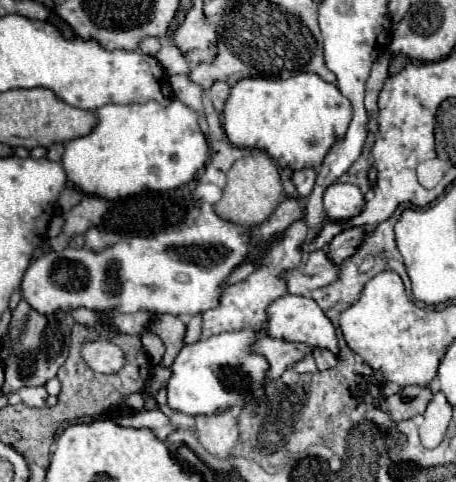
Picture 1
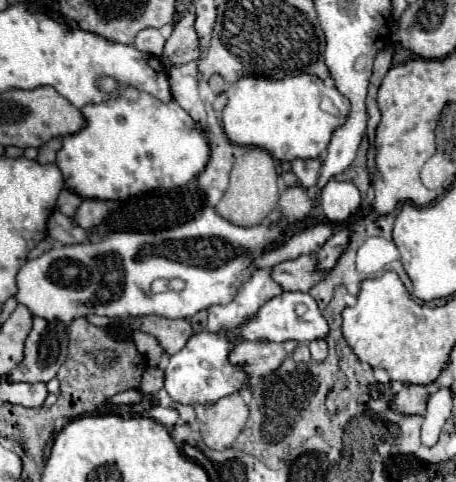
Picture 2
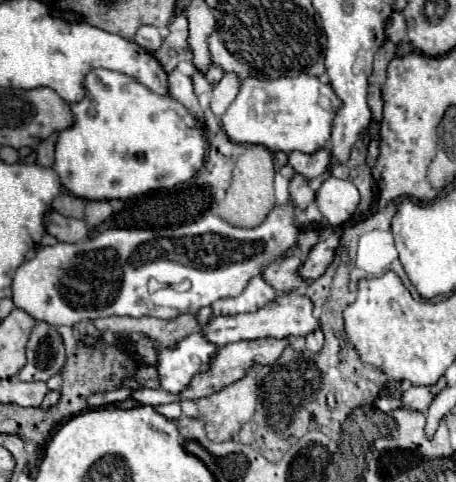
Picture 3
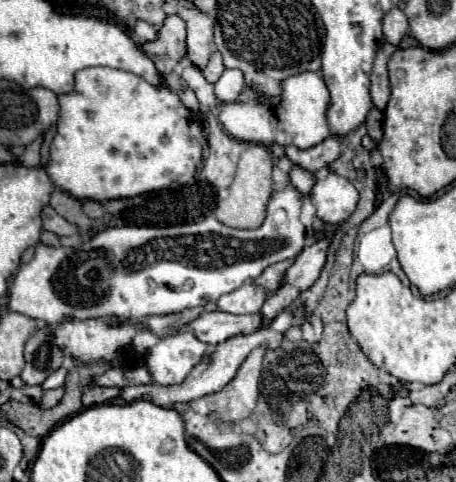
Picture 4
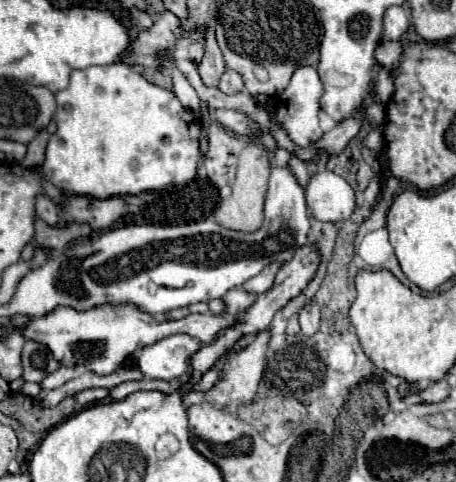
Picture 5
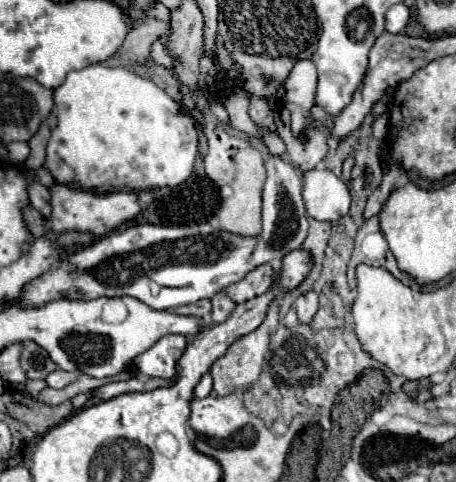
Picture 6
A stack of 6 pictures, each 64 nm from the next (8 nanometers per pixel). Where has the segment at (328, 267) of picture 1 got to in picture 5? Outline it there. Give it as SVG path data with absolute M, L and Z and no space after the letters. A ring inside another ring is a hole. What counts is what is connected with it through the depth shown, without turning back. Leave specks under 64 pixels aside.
M272 262L272 264L268 264L260 274L252 276L252 280L246 280L240 288L242 288L244 292L248 292L248 294L264 294L266 290L272 288L272 284L274 284L274 276L276 276L278 268L280 268L280 262Z

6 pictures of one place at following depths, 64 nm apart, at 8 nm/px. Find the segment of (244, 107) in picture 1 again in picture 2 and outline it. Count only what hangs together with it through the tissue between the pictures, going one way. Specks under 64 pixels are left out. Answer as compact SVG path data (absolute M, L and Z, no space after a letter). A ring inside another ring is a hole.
M312 74L288 76L282 80L240 78L228 88L228 104L222 112L224 132L234 144L260 146L278 160L318 158L328 148L332 132L348 116L350 102L334 88Z

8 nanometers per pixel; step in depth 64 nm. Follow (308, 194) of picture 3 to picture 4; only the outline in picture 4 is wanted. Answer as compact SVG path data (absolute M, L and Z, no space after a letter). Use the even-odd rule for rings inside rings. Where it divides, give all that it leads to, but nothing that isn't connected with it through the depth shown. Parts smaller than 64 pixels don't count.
M292 166L292 170L290 170L290 182L306 196L310 192L312 184L314 184L314 174L308 172L308 170L304 170L304 168Z

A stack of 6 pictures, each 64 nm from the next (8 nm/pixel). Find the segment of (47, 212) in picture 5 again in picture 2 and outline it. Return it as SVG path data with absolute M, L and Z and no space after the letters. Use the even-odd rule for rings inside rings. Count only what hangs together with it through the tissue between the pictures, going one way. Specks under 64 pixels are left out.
M54 212L48 218L48 236L60 244L78 244L78 242L84 242L88 234L72 218L60 212Z

